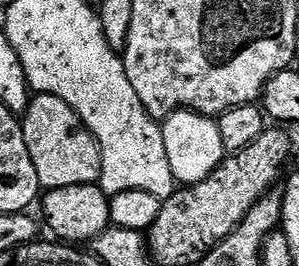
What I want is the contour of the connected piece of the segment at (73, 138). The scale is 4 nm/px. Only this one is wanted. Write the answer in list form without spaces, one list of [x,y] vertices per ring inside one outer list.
[[[47,93],[31,96],[21,123],[24,143],[28,143],[28,155],[32,155],[32,167],[36,167],[38,184],[43,190],[92,185],[101,178],[100,147],[80,115],[76,115],[64,99],[56,99],[56,95]]]

